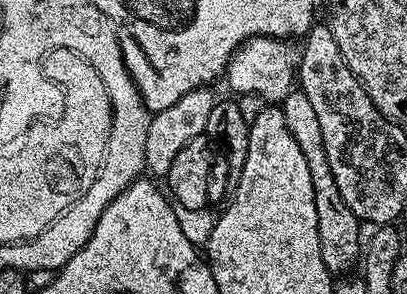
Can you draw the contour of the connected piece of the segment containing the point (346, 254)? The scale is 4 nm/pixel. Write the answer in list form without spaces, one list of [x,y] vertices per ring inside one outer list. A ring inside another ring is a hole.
[[[293,88],[283,100],[282,109],[286,116],[286,128],[290,128],[290,136],[294,136],[298,148],[302,148],[302,156],[306,156],[306,164],[310,164],[310,184],[314,184],[314,212],[318,212],[318,240],[322,248],[322,260],[334,276],[344,276],[340,274],[346,273],[355,262],[357,265],[361,261],[362,223],[354,216],[354,212],[350,212],[346,200],[342,200],[342,192],[338,192],[338,184],[334,184],[330,160],[326,160],[322,128],[310,104],[310,96],[306,96],[299,88]]]

